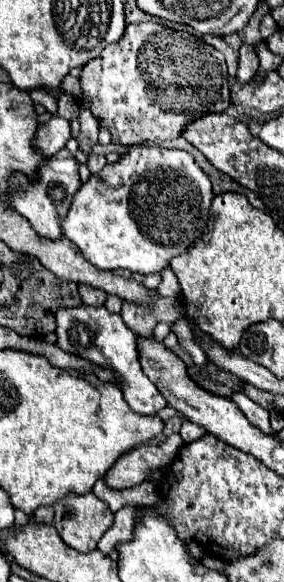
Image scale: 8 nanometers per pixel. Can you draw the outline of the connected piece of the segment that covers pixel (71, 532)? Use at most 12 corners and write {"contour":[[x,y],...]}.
{"contour":[[88,494],[54,504],[60,538],[92,552],[112,526],[108,504]]}

